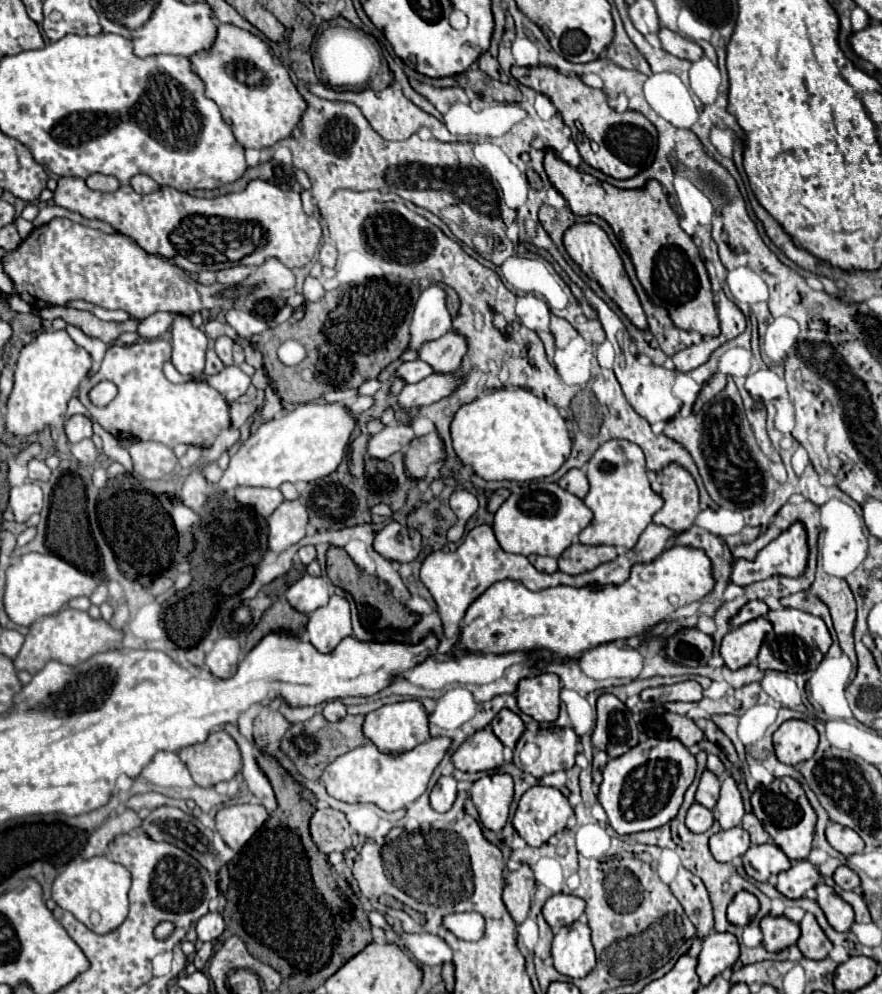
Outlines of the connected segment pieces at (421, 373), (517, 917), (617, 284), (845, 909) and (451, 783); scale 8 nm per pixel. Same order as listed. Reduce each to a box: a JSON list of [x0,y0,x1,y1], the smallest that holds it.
[[395,358,433,384],[503,864,535,924],[565,224,647,330],[815,884,855,932],[431,776,457,812]]

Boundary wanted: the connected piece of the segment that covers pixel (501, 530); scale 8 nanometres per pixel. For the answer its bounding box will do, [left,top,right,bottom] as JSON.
[493,480,593,558]

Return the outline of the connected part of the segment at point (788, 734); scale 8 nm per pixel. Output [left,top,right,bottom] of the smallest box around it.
[773,720,819,766]

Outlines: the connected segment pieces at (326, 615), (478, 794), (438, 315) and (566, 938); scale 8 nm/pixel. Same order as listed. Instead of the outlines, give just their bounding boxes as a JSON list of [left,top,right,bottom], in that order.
[[307,596,353,654],[471,774,513,830],[411,286,451,350],[551,922,595,978]]

